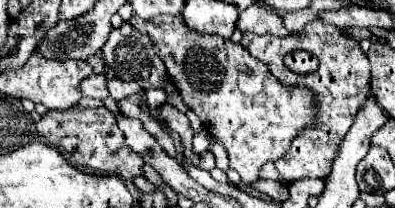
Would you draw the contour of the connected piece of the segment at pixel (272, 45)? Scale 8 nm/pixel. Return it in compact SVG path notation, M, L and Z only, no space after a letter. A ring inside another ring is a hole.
M311 21L305 25L305 29L301 33L291 33L287 37L243 33L241 45L253 57L261 59L281 83L305 85L317 95L317 107L319 107L317 123L319 123L319 127L307 129L297 139L293 139L291 149L281 159L277 159L277 169L287 183L303 179L303 177L325 179L331 171L333 159L337 157L341 139L353 125L357 111L361 111L363 103L371 97L371 65L369 65L367 55L361 53L357 41L343 37L341 29L337 29L329 23L323 23L323 21ZM297 49L305 49L319 59L319 69L315 73L297 75L285 67L285 63L283 63L285 55L289 55L291 51L297 51Z

